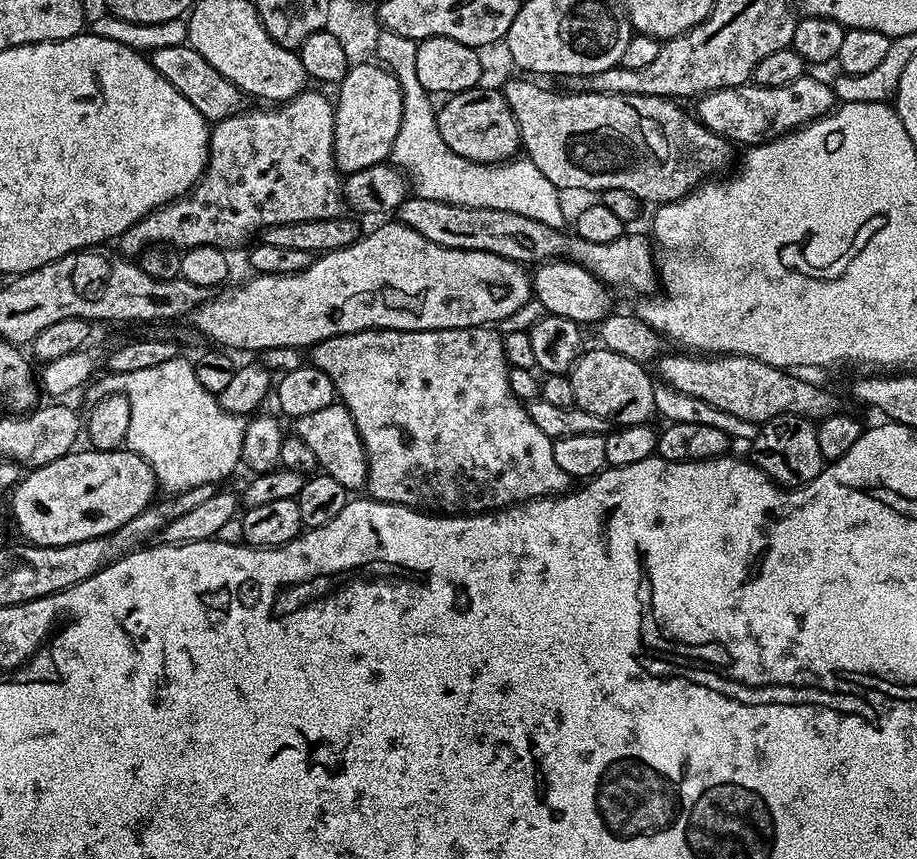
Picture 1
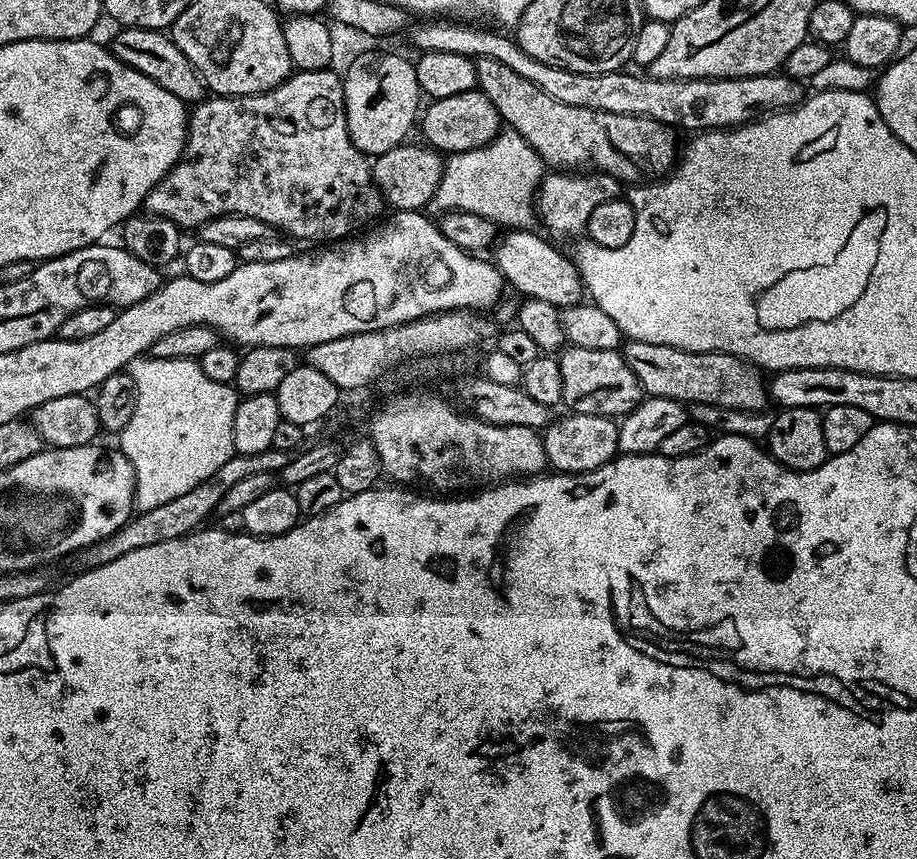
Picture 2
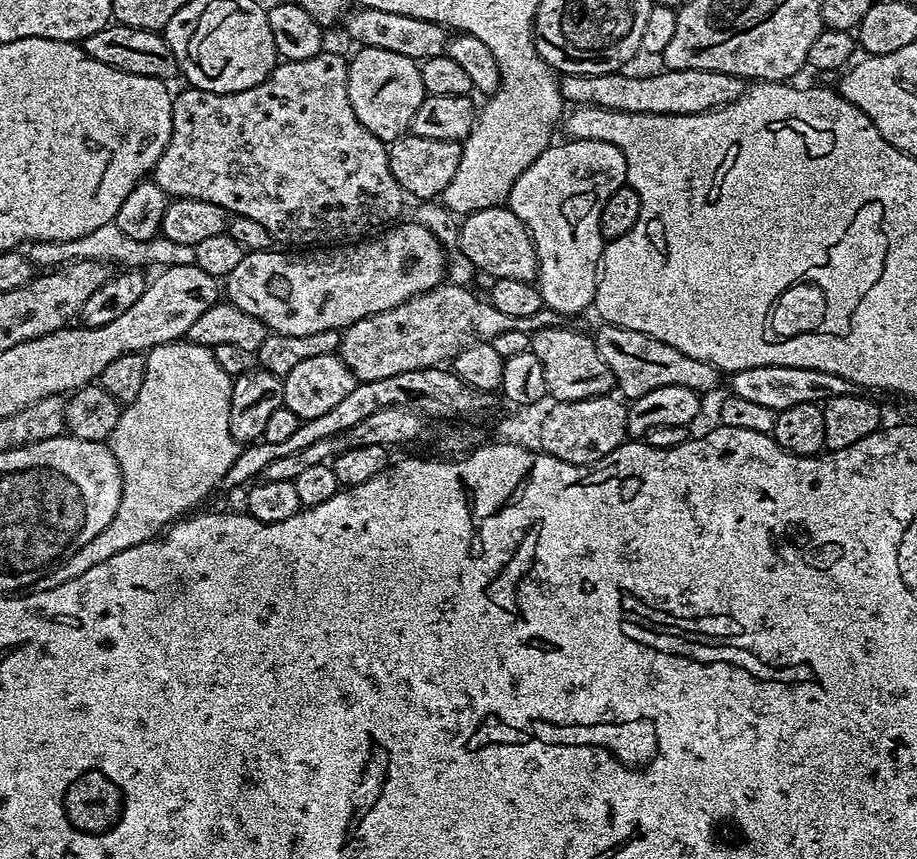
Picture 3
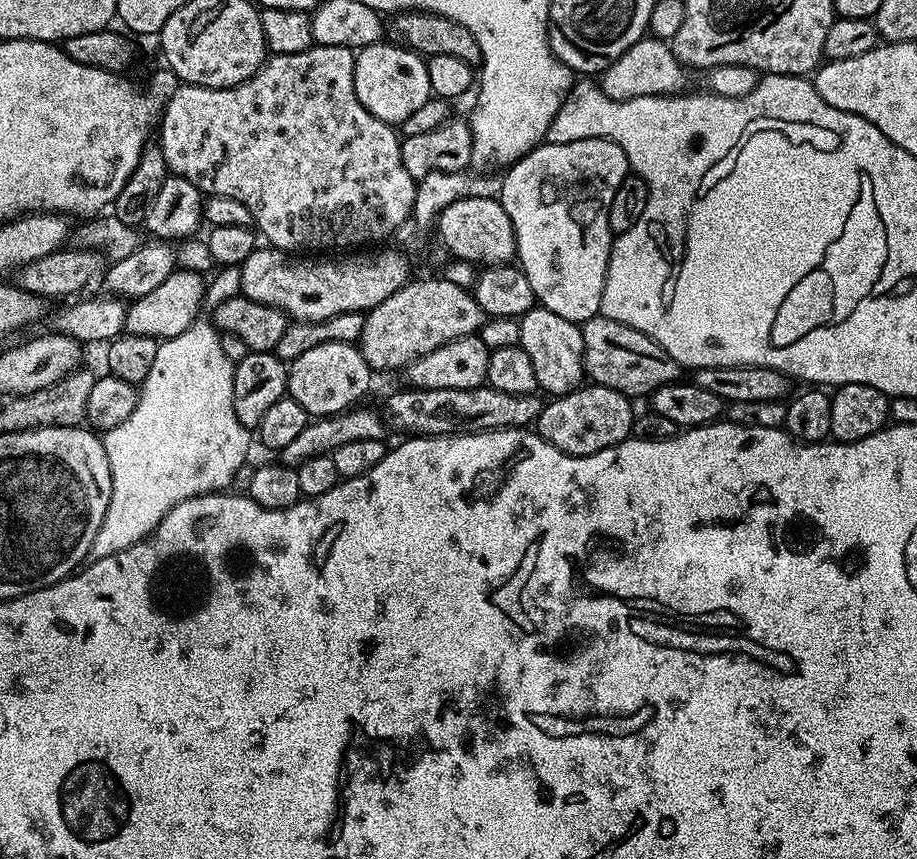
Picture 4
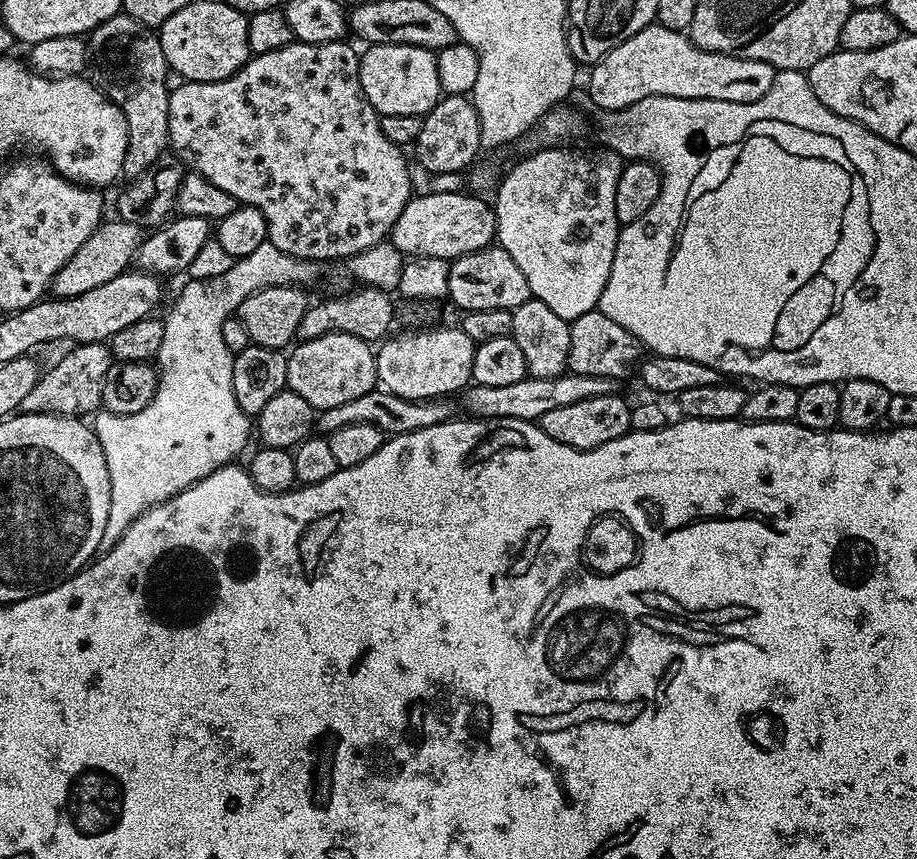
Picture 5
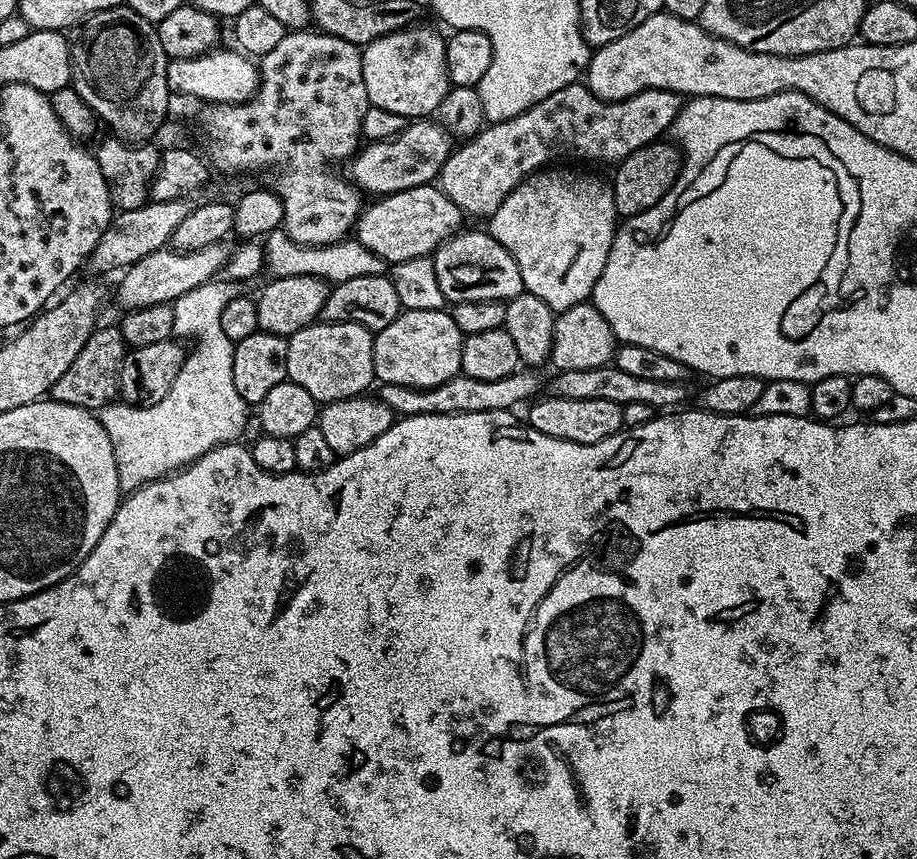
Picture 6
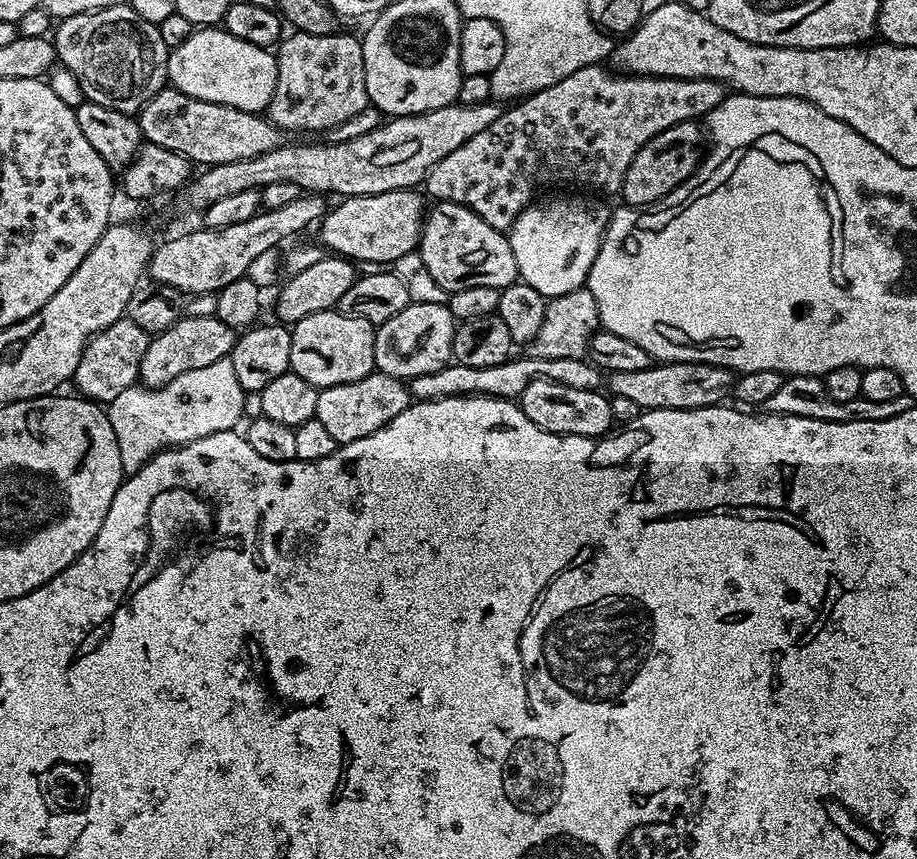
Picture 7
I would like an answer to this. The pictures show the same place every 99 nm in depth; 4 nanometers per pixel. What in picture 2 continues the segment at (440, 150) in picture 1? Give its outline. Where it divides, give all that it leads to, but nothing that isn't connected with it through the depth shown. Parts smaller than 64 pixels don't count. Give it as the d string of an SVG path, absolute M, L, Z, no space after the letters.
M504 130L486 146L469 152L453 152L445 159L444 177L436 191L435 203L441 204L441 209L444 210L478 214L508 230L528 230L533 227L534 201L537 199L537 189L545 175L546 165L534 150L534 146L530 146L530 142L526 142L526 138L522 138L516 132Z

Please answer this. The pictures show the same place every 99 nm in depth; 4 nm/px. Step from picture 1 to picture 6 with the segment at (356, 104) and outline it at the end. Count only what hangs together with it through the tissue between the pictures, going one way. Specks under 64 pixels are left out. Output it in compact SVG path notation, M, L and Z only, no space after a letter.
M409 26L394 34L386 34L374 42L363 45L362 78L366 82L366 94L369 105L373 108L390 110L394 114L402 114L409 118L428 118L436 111L436 107L446 98L450 87L446 68L446 40L432 28L416 28Z

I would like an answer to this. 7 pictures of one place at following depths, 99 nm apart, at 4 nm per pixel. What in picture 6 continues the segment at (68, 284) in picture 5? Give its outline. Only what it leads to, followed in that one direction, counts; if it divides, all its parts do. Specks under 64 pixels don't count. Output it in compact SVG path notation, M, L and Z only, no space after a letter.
M184 198L170 202L152 200L134 210L117 211L102 238L98 238L88 258L87 267L93 268L96 272L112 272L115 268L127 270L131 264L138 262L138 258L154 254L171 241L174 230L178 230L178 225L182 223L182 218L186 218L186 214L192 212L193 205L188 203L189 201Z

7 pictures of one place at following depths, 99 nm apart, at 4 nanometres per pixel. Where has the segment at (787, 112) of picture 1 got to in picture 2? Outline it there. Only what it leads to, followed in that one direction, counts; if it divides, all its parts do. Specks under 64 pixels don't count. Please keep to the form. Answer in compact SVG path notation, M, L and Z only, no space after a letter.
M444 18L433 20L436 20L433 24L416 24L407 29L406 37L417 48L417 53L442 52L473 58L495 58L502 62L502 66L510 66L514 74L522 74L522 78L534 82L534 86L546 90L550 98L566 102L566 106L586 106L590 110L606 110L614 114L648 116L673 130L689 128L692 134L709 130L735 130L742 124L759 121L762 116L780 114L786 108L797 107L806 96L805 85L799 80L790 79L787 74L747 76L733 80L655 80L647 74L635 76L629 70L582 74L530 58L530 54L526 54L522 46L503 31L486 32L482 28L474 28L468 24L470 22L450 24Z

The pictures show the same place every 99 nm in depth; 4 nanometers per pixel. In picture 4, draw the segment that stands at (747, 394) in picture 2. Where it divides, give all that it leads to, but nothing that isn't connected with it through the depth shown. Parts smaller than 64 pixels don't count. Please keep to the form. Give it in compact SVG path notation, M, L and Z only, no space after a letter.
M602 315L591 317L582 324L580 333L584 343L584 370L591 383L610 386L619 390L623 396L637 398L636 396L644 395L647 397L664 384L681 379L680 364L674 362L674 358L670 358L670 354L666 354L666 350L662 350L662 346L658 346L658 342L654 342L646 334L642 334L622 322L614 322L614 318L606 318Z

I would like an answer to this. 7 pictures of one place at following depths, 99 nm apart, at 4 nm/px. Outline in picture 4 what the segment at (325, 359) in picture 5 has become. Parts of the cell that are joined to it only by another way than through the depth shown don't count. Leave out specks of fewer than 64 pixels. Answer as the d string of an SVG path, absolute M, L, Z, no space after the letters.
M322 342L322 346L314 346L306 350L306 354L298 354L298 358L288 364L287 395L298 402L298 406L302 406L309 417L333 416L346 412L363 401L360 399L367 394L372 376L374 377L374 370L366 358L362 358L356 344Z

